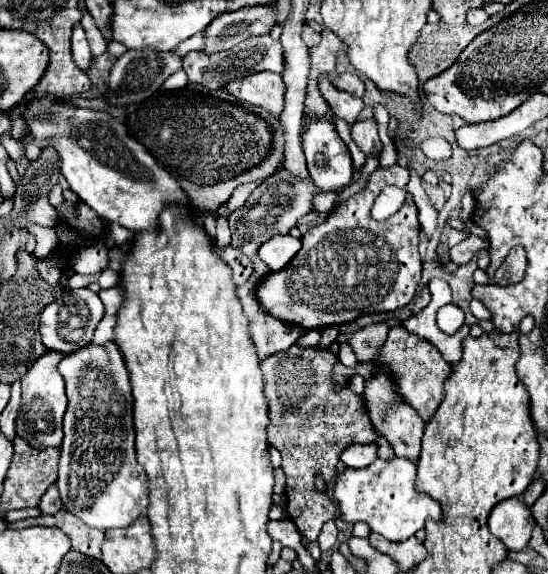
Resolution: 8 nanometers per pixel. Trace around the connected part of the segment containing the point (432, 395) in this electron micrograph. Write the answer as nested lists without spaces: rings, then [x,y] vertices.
[[[393,325],[387,333],[387,341],[381,349],[385,363],[389,363],[389,371],[393,371],[393,379],[397,383],[397,391],[407,399],[407,403],[425,419],[429,421],[443,399],[443,381],[451,373],[451,365],[443,359],[439,349],[431,345],[427,339],[409,333],[401,325]]]

